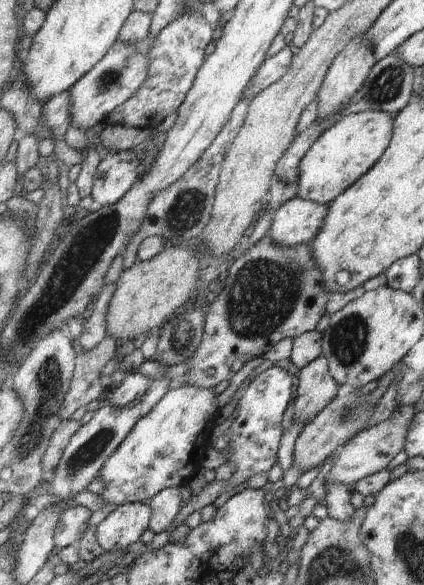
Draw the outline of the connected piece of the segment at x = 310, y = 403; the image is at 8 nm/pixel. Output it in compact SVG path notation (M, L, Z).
M320 355L299 369L292 422L305 425L336 396L339 384L328 372L326 358Z

